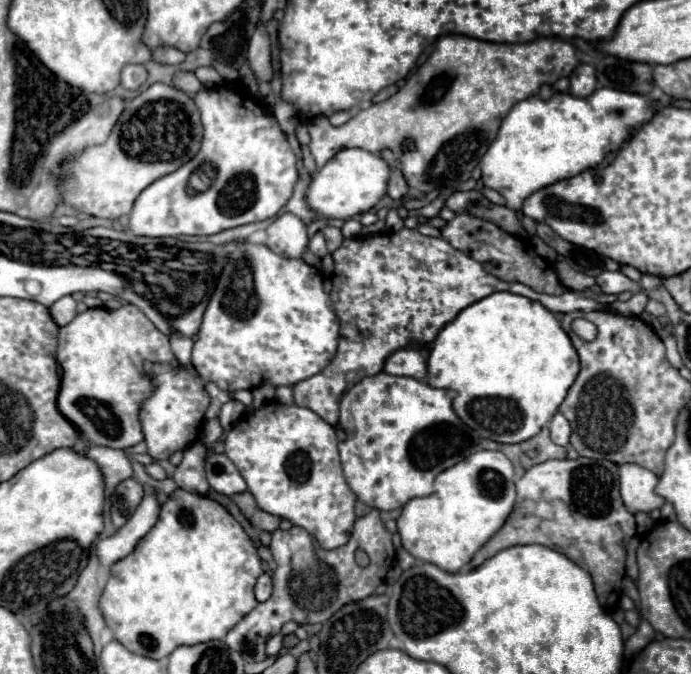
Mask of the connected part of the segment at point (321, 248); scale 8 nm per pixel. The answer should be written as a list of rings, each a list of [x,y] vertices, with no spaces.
[[[318,230],[312,238],[310,238],[310,252],[314,252],[316,256],[320,256],[320,258],[324,258],[326,254],[328,254],[328,250],[326,250],[326,240],[324,240],[324,234],[322,234],[322,230]]]

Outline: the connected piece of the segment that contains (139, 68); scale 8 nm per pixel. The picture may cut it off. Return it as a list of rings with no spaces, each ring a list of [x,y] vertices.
[[[128,64],[122,70],[122,86],[128,90],[138,90],[148,78],[148,70],[142,64]]]

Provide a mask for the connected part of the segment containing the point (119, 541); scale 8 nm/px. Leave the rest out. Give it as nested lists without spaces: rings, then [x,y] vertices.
[[[154,494],[142,498],[138,510],[128,518],[128,522],[118,530],[118,534],[96,542],[96,556],[100,564],[110,568],[114,562],[130,554],[138,544],[138,540],[144,538],[148,530],[156,524],[158,514],[160,514],[160,504],[154,498]]]

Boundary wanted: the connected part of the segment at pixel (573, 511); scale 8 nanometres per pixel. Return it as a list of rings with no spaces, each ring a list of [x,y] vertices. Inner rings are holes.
[[[576,458],[576,460],[548,460],[532,466],[518,482],[516,482],[516,504],[510,512],[506,524],[476,552],[470,560],[470,568],[478,568],[486,558],[492,558],[498,550],[506,550],[506,546],[520,544],[542,544],[552,550],[562,552],[572,562],[590,572],[594,580],[594,590],[604,610],[612,610],[620,598],[620,582],[624,576],[624,560],[626,560],[626,544],[636,534],[634,514],[622,506],[622,496],[618,494],[618,466],[610,460],[592,460],[592,458]]]

